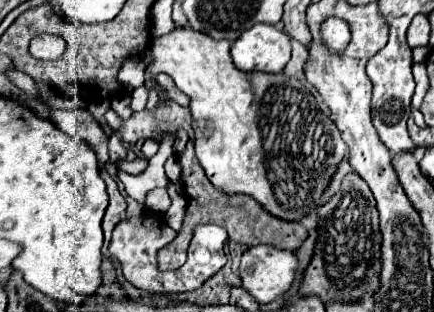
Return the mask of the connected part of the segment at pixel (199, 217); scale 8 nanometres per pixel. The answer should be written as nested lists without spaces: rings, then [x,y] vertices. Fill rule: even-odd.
[[[193,141],[187,143],[185,151],[179,155],[181,167],[183,167],[183,193],[187,197],[187,213],[185,213],[185,221],[183,221],[183,229],[179,231],[179,235],[167,245],[163,247],[163,251],[159,251],[159,269],[161,271],[169,271],[169,269],[179,269],[185,259],[187,259],[187,247],[191,243],[193,237],[193,229],[197,225],[219,225],[227,229],[229,241],[235,243],[245,243],[249,247],[253,245],[273,245],[277,249],[287,249],[287,251],[297,251],[303,241],[307,239],[307,229],[301,223],[287,223],[281,221],[273,215],[269,215],[261,205],[257,205],[257,201],[253,201],[253,197],[249,195],[225,195],[217,189],[213,189],[211,181],[205,177],[205,171],[201,169],[197,157],[195,157],[195,149],[193,149]]]

